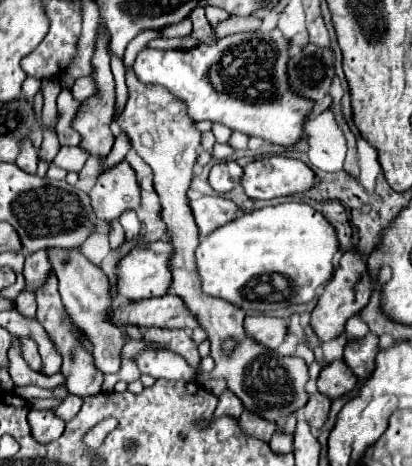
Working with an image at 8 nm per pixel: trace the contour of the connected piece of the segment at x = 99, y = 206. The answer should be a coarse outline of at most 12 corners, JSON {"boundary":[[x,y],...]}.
{"boundary":[[124,160],[88,196],[96,218],[140,206],[136,172]]}

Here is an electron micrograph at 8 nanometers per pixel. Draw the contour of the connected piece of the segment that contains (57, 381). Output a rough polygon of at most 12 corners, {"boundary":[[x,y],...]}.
{"boundary":[[18,340],[8,350],[10,376],[16,386],[34,386],[54,390],[66,380],[60,372],[40,376],[22,360]]}

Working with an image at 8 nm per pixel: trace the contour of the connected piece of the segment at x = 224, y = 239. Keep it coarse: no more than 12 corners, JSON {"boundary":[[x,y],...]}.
{"boundary":[[308,204],[242,214],[200,242],[206,294],[310,302],[336,230]]}

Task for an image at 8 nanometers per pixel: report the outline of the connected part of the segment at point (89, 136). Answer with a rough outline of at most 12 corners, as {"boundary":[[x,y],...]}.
{"boundary":[[98,26],[92,76],[100,94],[74,120],[80,148],[108,156],[114,144],[114,78],[108,34]]}

